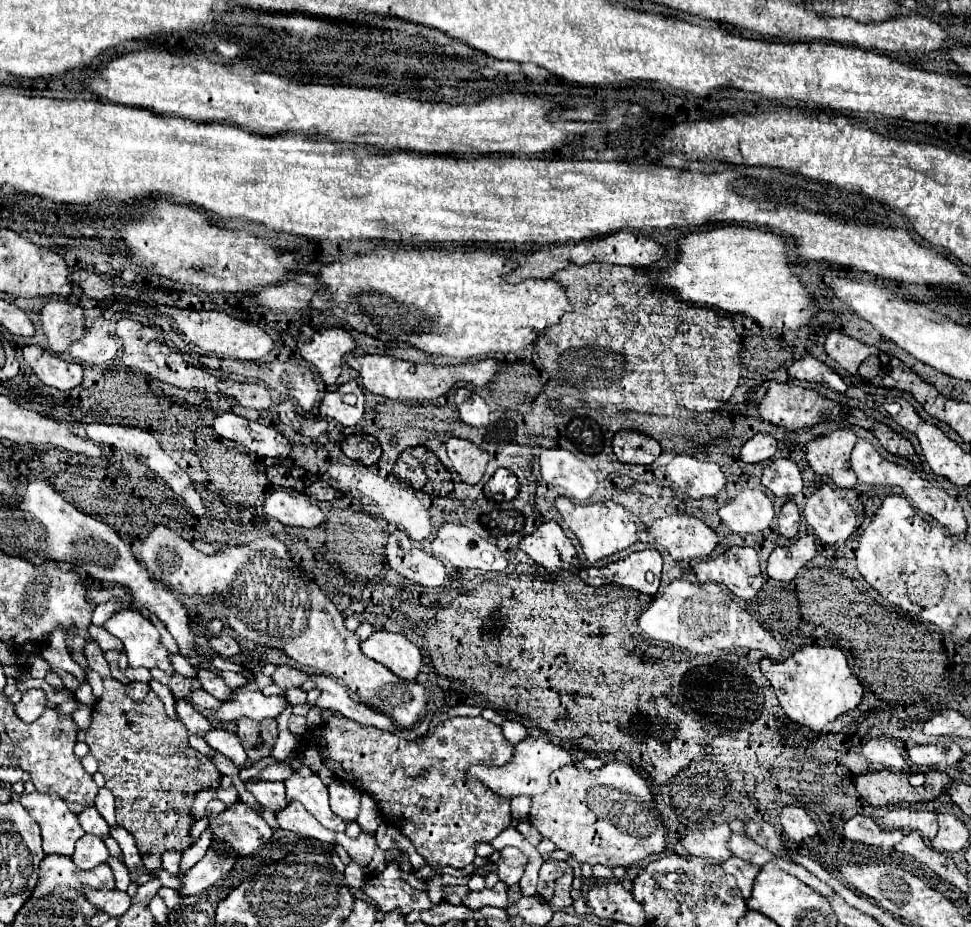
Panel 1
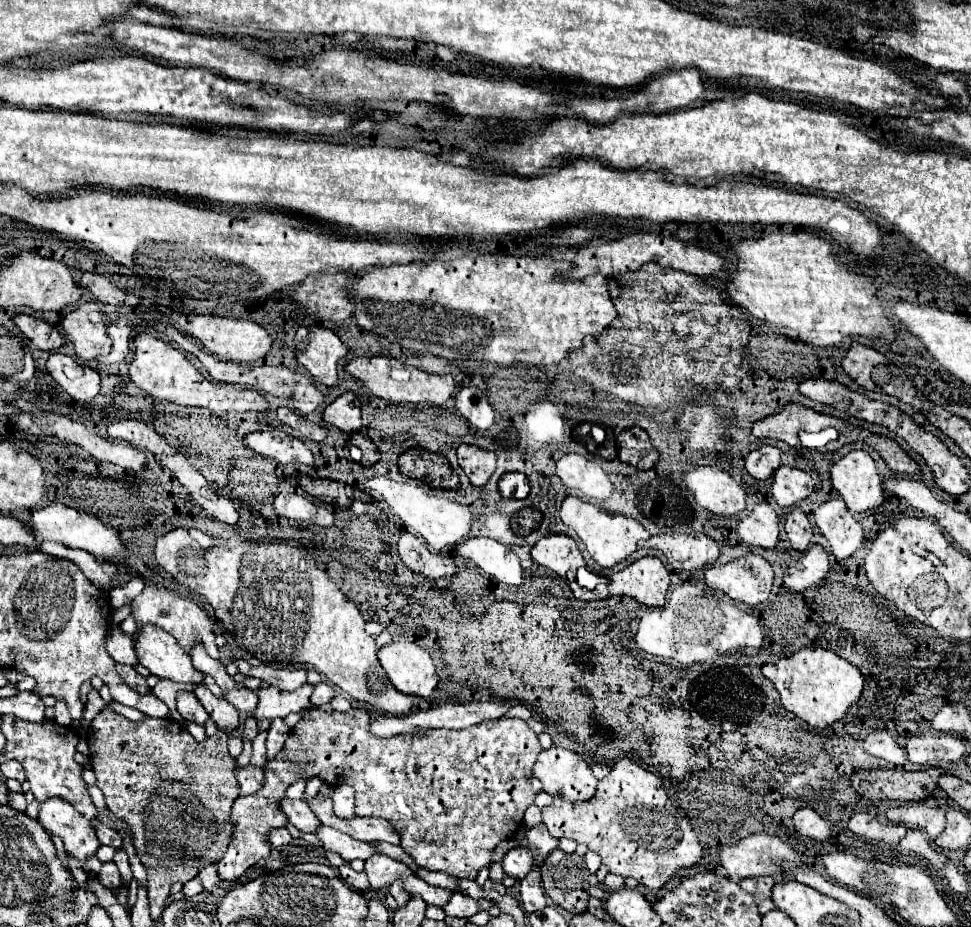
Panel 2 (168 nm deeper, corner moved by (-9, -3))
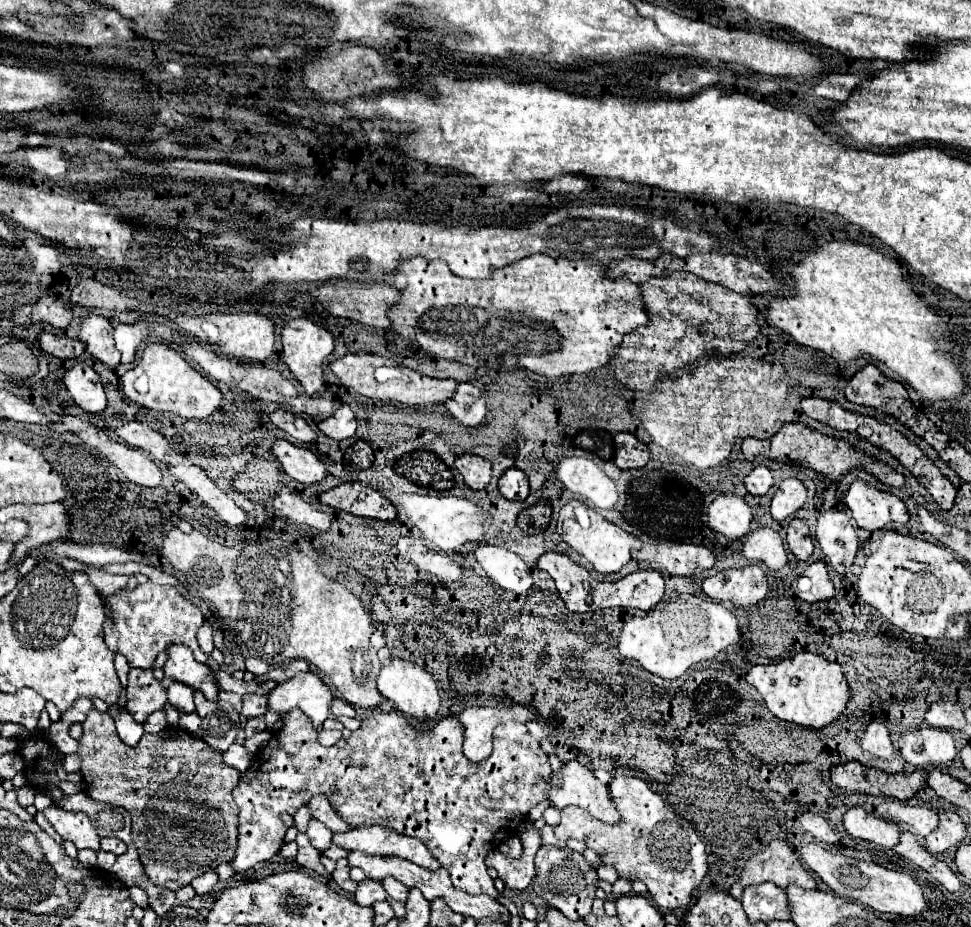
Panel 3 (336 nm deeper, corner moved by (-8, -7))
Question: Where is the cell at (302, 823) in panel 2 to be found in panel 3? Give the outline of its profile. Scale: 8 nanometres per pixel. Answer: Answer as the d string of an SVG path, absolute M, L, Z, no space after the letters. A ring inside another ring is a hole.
M315 818L309 820L309 828L307 828L305 834L309 836L311 844L317 850L325 850L325 848L331 846L331 830L325 824L321 824L319 820L315 820Z

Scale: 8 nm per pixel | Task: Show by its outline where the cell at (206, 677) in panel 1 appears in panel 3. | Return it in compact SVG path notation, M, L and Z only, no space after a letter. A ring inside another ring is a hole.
M245 694L243 696L243 710L241 710L241 714L245 718L265 716L265 712L267 712L267 700L265 700L265 696L259 696L259 694Z

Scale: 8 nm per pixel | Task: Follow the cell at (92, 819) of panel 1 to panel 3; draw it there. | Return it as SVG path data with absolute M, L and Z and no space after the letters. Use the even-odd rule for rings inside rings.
M101 838L101 850L121 856L127 848L125 848L125 842L119 840L119 838Z

